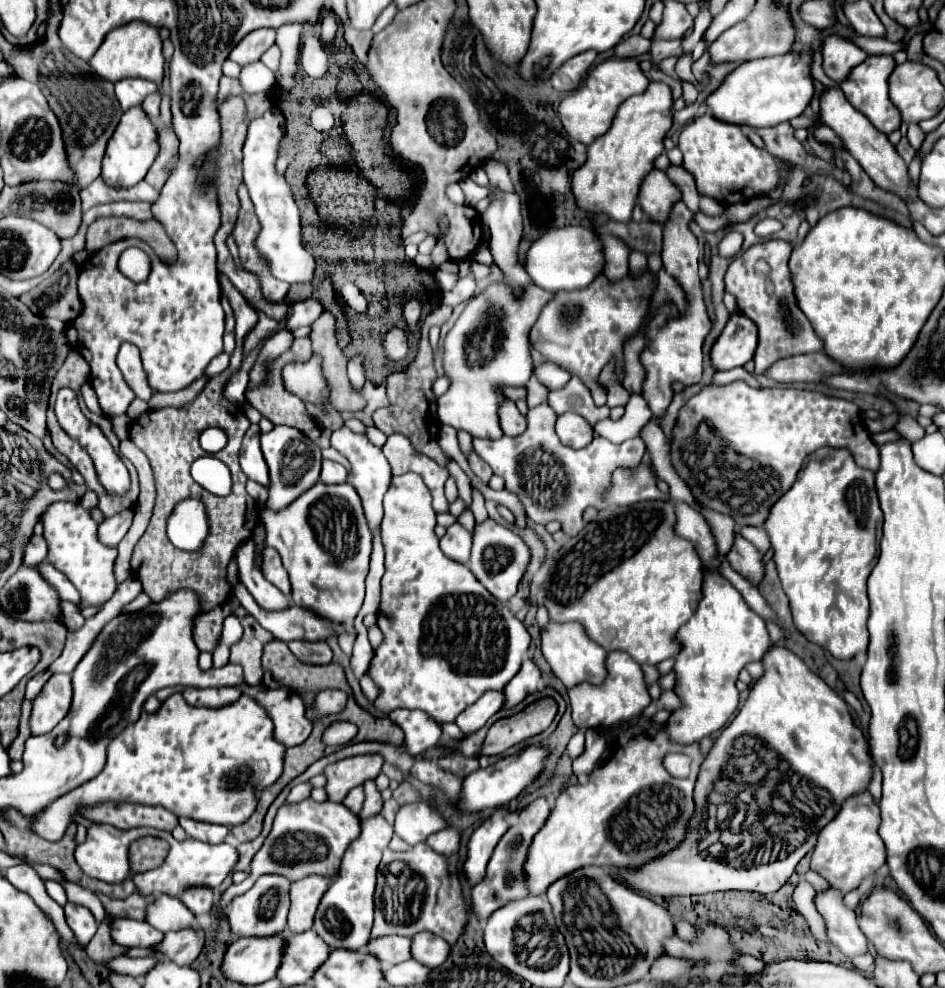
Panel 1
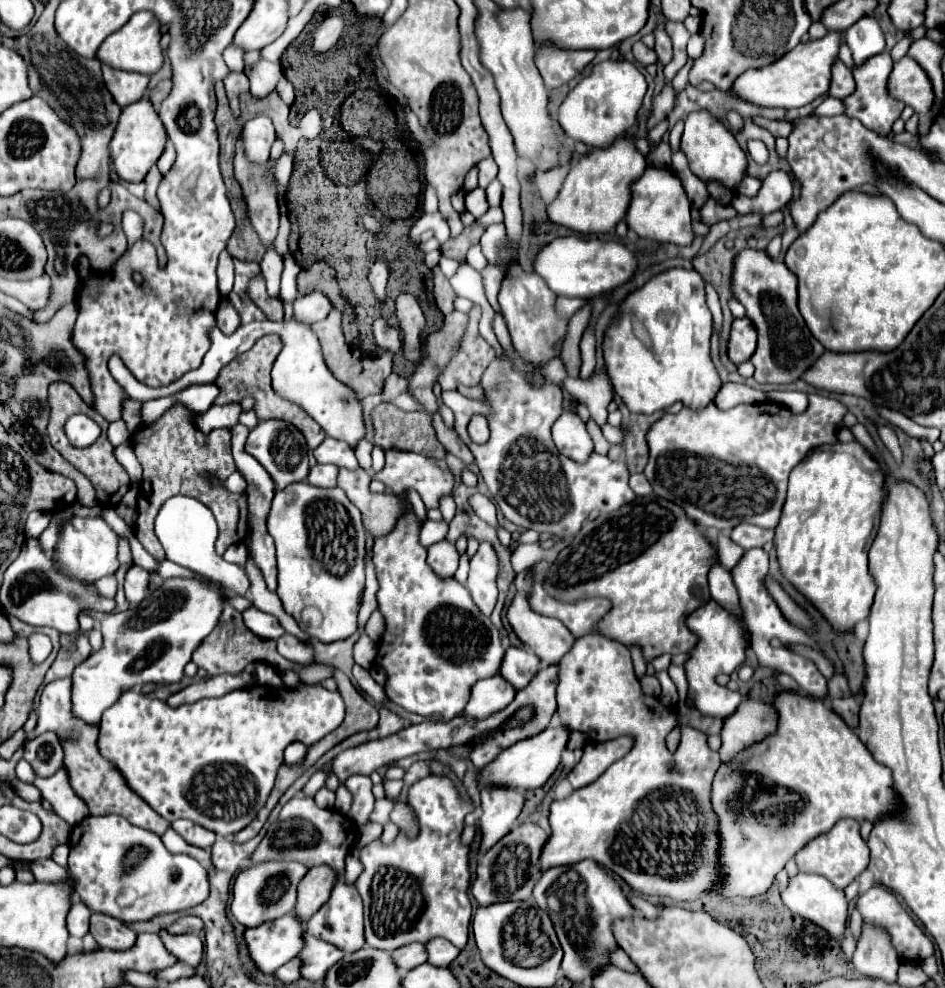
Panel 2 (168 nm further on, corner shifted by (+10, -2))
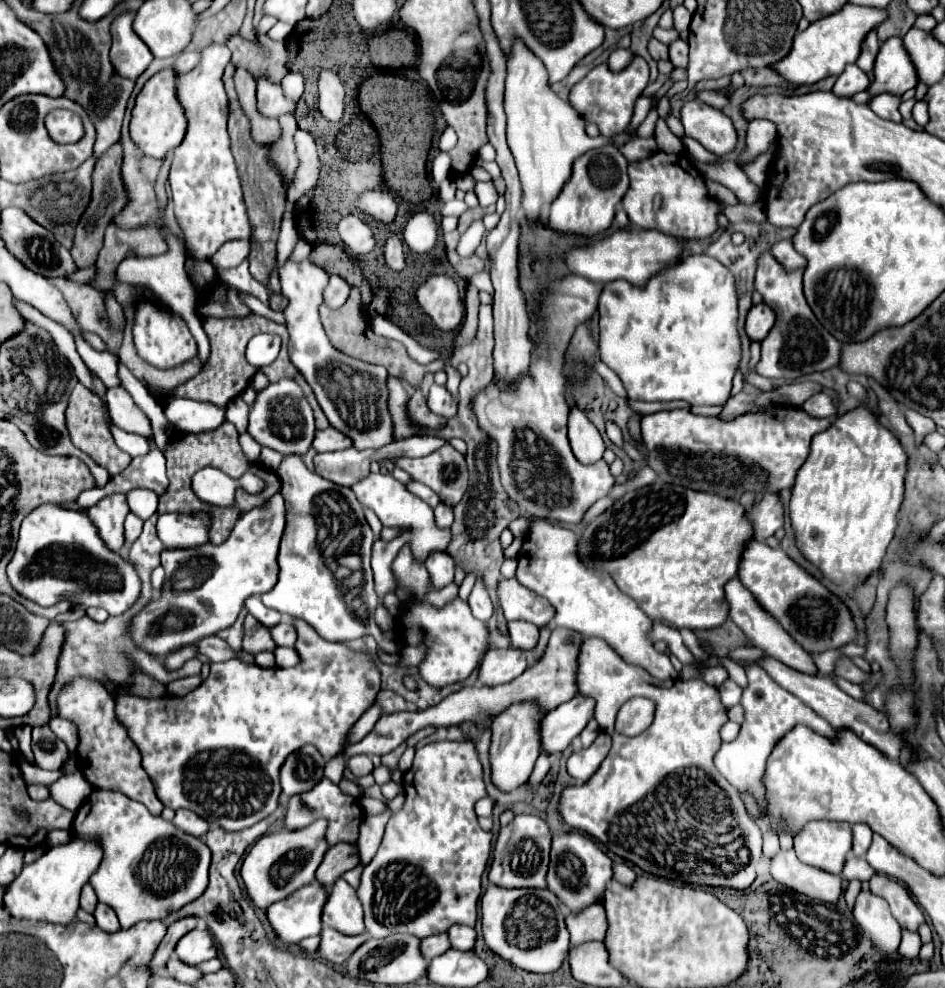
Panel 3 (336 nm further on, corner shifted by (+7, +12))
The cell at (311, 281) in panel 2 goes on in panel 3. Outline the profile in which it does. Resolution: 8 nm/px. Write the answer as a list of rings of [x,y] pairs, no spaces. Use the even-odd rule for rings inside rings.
[[[315,245],[309,259],[311,259],[311,263],[319,265],[321,269],[327,269],[327,273],[337,273],[351,287],[359,287],[361,297],[363,297],[363,307],[369,307],[369,303],[373,299],[371,287],[365,281],[355,259],[349,257],[341,247],[337,247],[337,245]]]

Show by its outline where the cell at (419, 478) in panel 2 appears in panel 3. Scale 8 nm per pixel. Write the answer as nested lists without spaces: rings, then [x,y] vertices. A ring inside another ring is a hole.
[[[449,443],[425,457],[397,457],[393,463],[395,467],[407,471],[415,481],[431,487],[445,505],[457,505],[467,491],[469,477],[465,457]]]

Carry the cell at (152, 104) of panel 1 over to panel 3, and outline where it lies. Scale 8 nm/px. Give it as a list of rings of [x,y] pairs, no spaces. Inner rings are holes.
[[[183,51],[183,53],[175,59],[175,63],[173,63],[175,75],[179,77],[179,75],[191,71],[197,63],[199,63],[199,53],[187,53],[187,51]]]

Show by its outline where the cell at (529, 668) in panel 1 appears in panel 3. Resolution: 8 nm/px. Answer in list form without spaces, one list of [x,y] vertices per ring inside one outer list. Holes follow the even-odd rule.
[[[513,621],[513,623],[509,623],[509,637],[511,637],[511,645],[515,649],[531,651],[539,643],[539,629],[525,621]]]

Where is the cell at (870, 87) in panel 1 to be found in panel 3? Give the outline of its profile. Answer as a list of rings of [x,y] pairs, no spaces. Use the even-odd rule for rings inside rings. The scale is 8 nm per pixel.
[[[899,37],[887,39],[875,59],[873,65],[873,81],[867,87],[867,93],[873,97],[881,93],[891,93],[901,97],[907,89],[917,85],[917,73],[903,49],[903,41]]]

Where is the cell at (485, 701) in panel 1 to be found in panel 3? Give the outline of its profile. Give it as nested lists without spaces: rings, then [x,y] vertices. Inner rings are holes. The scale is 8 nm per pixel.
[[[489,649],[479,667],[479,681],[487,687],[509,683],[527,669],[525,651],[519,649]]]

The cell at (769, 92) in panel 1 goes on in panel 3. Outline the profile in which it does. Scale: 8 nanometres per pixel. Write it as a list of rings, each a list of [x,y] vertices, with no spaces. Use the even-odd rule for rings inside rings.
[[[847,3],[841,11],[827,15],[811,23],[805,31],[797,33],[791,53],[783,61],[777,61],[775,65],[771,65],[771,69],[793,85],[813,85],[825,77],[841,75],[847,63],[857,61],[865,35],[871,29],[875,29],[885,17],[887,13],[883,9],[867,9],[867,7],[857,7]]]

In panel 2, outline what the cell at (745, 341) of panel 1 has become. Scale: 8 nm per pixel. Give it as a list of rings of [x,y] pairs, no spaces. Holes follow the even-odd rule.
[[[734,319],[732,323],[732,335],[728,343],[728,357],[740,365],[742,361],[748,361],[756,351],[756,327],[754,323],[744,319]]]

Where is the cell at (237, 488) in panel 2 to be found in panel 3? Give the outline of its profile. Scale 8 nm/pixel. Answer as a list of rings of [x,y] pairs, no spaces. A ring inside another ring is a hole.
[[[249,433],[239,435],[239,441],[241,441],[241,447],[243,447],[243,453],[245,453],[247,461],[257,463],[259,461],[259,453],[261,453],[261,445]]]

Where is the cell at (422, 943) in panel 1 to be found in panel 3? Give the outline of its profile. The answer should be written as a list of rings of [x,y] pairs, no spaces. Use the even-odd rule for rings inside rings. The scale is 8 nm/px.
[[[451,925],[451,929],[447,929],[449,941],[453,949],[459,951],[469,951],[475,945],[475,929],[473,927],[465,927],[465,925]]]

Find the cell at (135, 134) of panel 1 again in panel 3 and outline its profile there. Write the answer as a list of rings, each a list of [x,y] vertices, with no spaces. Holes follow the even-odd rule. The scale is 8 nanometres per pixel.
[[[163,69],[157,75],[153,75],[141,89],[141,93],[135,99],[135,107],[131,111],[131,123],[129,133],[133,143],[153,159],[163,159],[169,149],[175,149],[183,137],[185,137],[187,119],[183,115],[183,109],[175,97],[175,73],[173,69]]]

